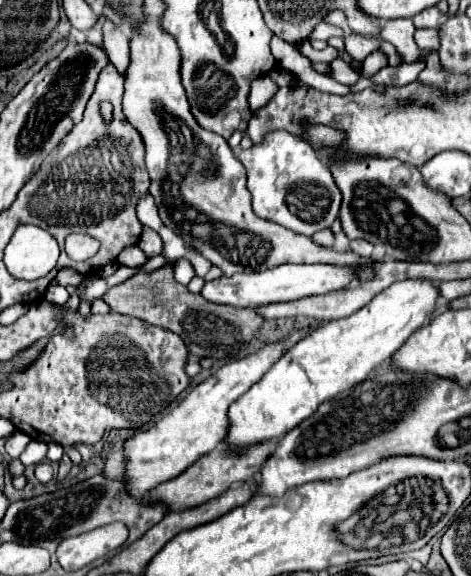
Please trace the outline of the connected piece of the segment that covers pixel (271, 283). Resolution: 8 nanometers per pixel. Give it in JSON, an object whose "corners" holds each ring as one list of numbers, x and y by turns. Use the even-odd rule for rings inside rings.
{"corners":[[283,264,277,268,269,268,265,272,251,272,251,274,233,274,233,276,221,276,217,280,205,282,203,286,203,298,217,304,229,304,233,308,259,308,275,302,289,302,299,300,313,294,327,294,331,290,339,290,351,282,355,282,355,270,339,268,339,266,327,266,327,264]]}

